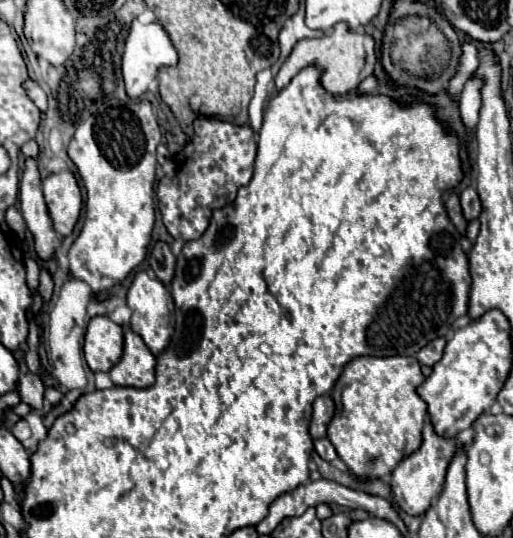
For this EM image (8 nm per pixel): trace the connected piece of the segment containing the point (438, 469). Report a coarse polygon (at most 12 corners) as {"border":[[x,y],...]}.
{"border":[[435,433],[391,473],[397,505],[425,513],[459,445]]}

